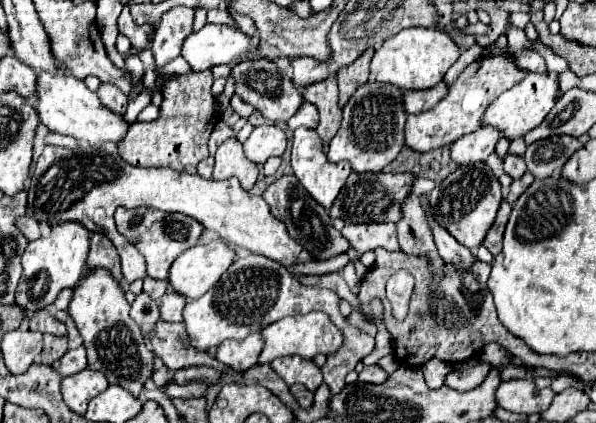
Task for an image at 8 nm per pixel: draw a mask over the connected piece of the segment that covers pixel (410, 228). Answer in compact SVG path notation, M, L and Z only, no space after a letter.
M410 193L402 205L400 205L400 221L396 223L398 231L398 241L400 249L406 253L416 253L416 255L426 255L434 267L434 277L442 277L442 267L444 261L438 255L434 247L434 239L430 235L430 227L426 221L426 213L420 205L418 195Z

